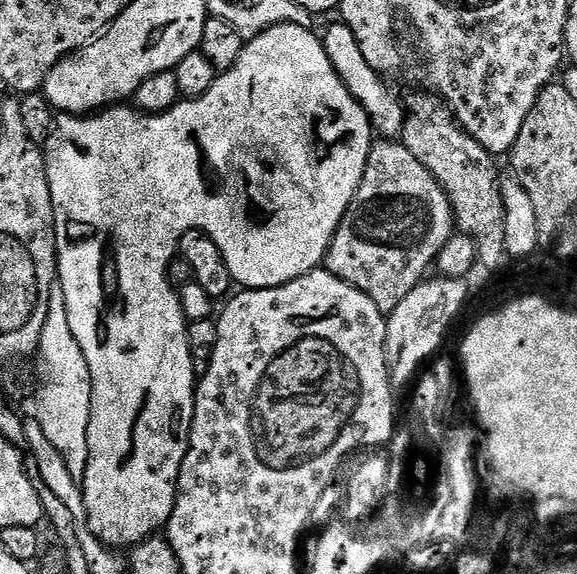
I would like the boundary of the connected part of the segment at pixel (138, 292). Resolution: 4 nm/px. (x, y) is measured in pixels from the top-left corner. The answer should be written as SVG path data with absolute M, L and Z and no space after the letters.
M277 24L264 30L264 34L245 41L240 58L236 58L236 66L221 73L203 96L183 99L175 108L169 108L167 112L155 116L139 112L133 106L111 106L93 114L62 114L57 117L56 127L45 137L46 173L48 186L52 190L54 233L58 239L57 283L64 290L64 302L68 302L68 326L72 326L78 351L86 359L86 371L92 374L92 414L88 418L90 457L80 483L92 534L96 534L96 538L100 538L111 550L133 549L134 545L141 544L165 529L178 493L180 466L184 462L184 454L188 454L194 417L196 373L186 333L188 321L182 313L178 293L166 276L171 262L176 259L182 235L193 228L223 228L226 232L242 232L247 262L266 267L262 272L261 287L275 288L288 283L290 279L295 280L315 271L325 261L332 238L337 234L340 222L364 178L372 147L370 116L362 109L360 102L352 98L352 94L336 74L332 62L328 62L328 54L319 33L316 33L317 31L295 24Z

